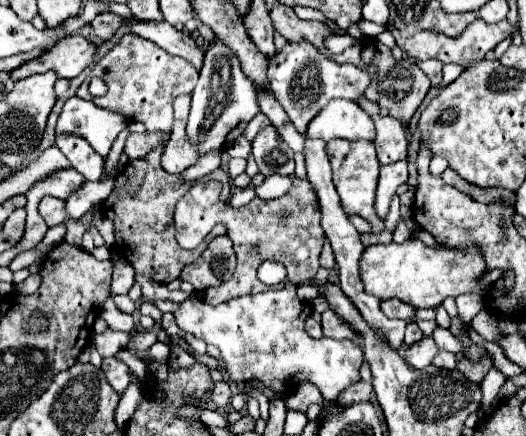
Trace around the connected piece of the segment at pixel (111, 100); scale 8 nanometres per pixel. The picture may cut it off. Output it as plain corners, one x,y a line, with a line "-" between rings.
121,38
117,42
117,46
111,52
107,52
107,56
103,56
93,66
91,78
93,76
99,76
107,84
107,94
105,96
91,96
89,94
89,86
85,86
85,82
83,82
83,86
77,92
79,98
89,100
89,102
93,102
93,104
97,104
101,108
123,112
129,120
143,122
149,132
165,132
165,134
169,134
171,128
173,128
173,100
179,94
191,94
191,90
197,84
197,76
199,74
195,72
195,68
191,68
191,64
187,64
187,60
165,52
163,48
153,44
151,40
145,40
145,38

